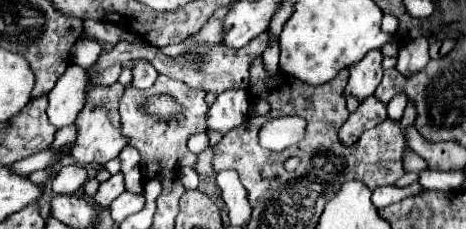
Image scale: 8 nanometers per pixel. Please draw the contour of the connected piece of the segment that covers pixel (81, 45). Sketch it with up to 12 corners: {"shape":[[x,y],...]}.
{"shape":[[78,39],[72,61],[82,69],[92,67],[102,53],[94,39]]}

